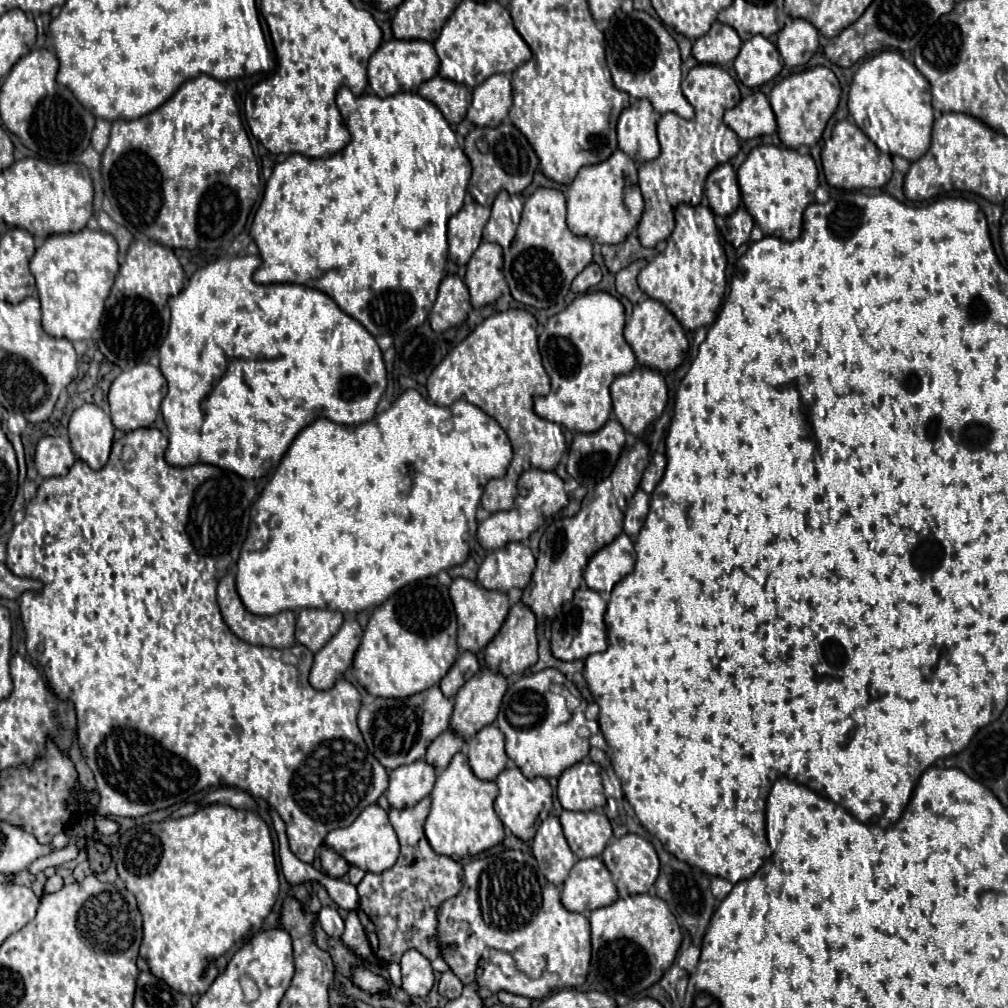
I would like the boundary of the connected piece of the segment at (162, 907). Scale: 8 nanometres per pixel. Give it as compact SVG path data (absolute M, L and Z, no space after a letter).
M220 803L202 807L188 817L136 825L124 831L118 841L116 869L126 889L134 893L142 913L140 957L146 959L152 975L184 995L202 995L208 991L212 981L226 969L232 955L244 945L242 941L248 941L262 929L278 897L270 827L254 811L242 811Z

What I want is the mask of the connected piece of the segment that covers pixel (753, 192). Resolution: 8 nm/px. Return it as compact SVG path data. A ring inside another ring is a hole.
M760 145L754 147L740 165L738 185L742 201L762 233L784 241L794 241L802 233L802 213L814 201L818 169L810 155L800 155L796 149Z

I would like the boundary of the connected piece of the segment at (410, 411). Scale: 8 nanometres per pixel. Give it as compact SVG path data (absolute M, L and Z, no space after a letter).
M408 389L392 403L388 411L360 425L338 425L324 417L316 419L306 429L302 429L300 435L292 441L290 449L276 467L272 481L264 487L262 495L252 507L248 537L240 551L238 569L236 569L236 591L244 607L254 615L276 615L286 609L296 611L306 607L330 609L342 613L360 613L368 607L382 605L392 593L396 593L396 589L402 589L412 581L434 577L444 569L464 563L468 559L470 539L476 535L478 527L476 509L480 505L484 487L490 479L504 477L510 461L512 461L512 445L504 429L500 429L496 419L488 417L482 409L462 399L452 403L450 407L440 407L429 402L417 390Z

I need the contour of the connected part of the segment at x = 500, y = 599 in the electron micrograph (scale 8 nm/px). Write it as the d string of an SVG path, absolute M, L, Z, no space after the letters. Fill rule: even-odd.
M460 577L460 579L454 579L450 585L450 599L454 603L454 611L458 619L458 647L470 653L482 651L490 643L490 639L500 631L508 615L508 609L510 609L508 595L500 591L488 591L482 585Z

